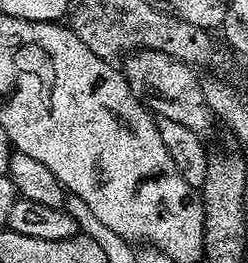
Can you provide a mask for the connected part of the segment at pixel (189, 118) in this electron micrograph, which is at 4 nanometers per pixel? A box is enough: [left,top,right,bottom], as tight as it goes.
[121,47,211,133]

